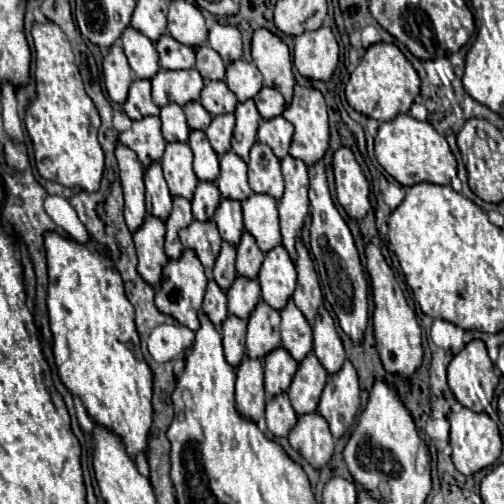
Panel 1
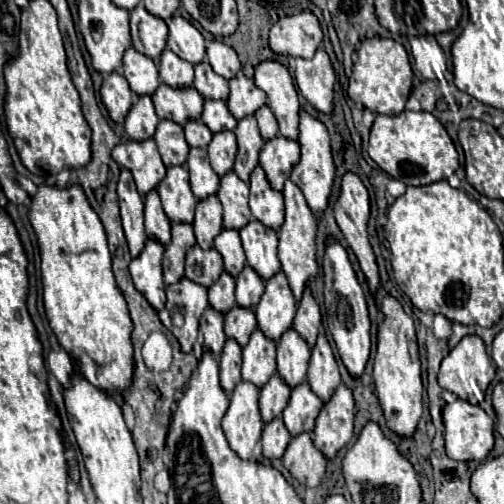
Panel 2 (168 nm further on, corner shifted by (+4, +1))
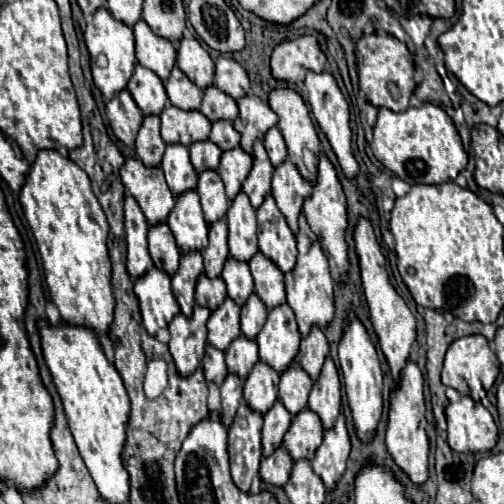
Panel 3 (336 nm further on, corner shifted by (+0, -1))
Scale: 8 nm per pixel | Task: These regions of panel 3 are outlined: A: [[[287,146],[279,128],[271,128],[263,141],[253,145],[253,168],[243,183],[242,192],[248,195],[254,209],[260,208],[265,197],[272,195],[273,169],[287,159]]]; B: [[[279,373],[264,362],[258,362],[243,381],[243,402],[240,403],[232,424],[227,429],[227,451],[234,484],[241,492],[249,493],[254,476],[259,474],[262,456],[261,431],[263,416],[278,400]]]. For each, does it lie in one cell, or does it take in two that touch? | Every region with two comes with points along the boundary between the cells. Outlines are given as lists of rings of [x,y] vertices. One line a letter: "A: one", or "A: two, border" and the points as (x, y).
A: two, border (263, 141), (262, 144), (273, 168)
B: two, border (243, 400), (253, 411), (256, 411), (262, 417)

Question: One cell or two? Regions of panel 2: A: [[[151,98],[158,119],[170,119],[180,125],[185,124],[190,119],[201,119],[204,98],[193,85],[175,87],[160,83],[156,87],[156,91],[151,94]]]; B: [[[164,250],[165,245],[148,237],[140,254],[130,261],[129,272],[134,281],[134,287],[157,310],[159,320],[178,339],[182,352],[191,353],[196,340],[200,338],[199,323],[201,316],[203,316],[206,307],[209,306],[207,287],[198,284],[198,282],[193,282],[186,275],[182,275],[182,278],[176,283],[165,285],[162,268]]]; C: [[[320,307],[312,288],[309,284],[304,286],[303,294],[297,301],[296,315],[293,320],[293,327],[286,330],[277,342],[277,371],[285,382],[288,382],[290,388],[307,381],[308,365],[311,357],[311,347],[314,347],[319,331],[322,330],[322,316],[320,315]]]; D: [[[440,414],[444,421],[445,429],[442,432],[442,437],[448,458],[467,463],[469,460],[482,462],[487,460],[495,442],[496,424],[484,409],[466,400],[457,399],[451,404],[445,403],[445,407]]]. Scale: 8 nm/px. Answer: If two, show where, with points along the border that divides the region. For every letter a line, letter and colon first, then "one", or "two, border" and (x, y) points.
A: one
B: two, border (165, 285), (165, 302), (157, 310)
C: two, border (293, 327), (301, 337), (310, 347)
D: one

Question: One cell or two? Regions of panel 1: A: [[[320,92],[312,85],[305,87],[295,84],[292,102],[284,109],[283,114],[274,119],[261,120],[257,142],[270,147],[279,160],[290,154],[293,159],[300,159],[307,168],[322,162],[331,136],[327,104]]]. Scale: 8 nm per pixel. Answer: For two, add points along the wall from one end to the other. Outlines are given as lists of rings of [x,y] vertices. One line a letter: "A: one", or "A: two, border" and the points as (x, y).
A: two, border (281, 116), (292, 125), (293, 135), (288, 148), (289, 153)

